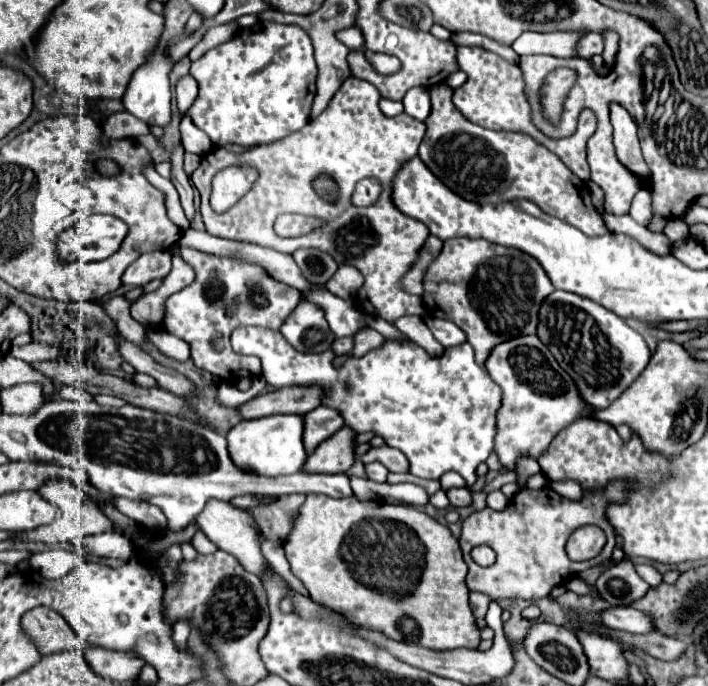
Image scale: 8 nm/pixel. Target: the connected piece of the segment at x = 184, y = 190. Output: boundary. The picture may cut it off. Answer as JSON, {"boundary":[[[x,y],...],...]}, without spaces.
{"boundary":[[[175,149],[171,156],[172,165],[172,178],[171,181],[175,185],[181,205],[184,206],[184,212],[189,220],[195,215],[193,199],[194,188],[191,184],[190,177],[184,172],[183,169],[183,149]]]}

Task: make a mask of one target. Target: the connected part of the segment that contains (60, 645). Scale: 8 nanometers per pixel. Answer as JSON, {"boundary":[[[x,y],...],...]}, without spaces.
{"boundary":[[[35,607],[27,611],[21,619],[23,629],[37,643],[41,655],[65,651],[73,647],[75,633],[67,621],[49,607]]]}

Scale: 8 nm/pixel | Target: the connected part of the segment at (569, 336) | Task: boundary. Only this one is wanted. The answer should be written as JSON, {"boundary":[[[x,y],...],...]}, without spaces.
{"boundary":[[[553,291],[547,297],[547,301],[543,301],[539,309],[537,335],[549,347],[549,351],[559,361],[559,365],[575,379],[581,391],[581,397],[595,409],[609,407],[623,393],[623,389],[627,389],[641,375],[641,371],[647,367],[649,357],[651,357],[651,351],[647,343],[643,341],[643,337],[637,331],[633,331],[625,323],[625,319],[617,317],[609,309],[603,309],[603,305],[595,301],[587,301],[587,297],[579,297],[567,291]]]}

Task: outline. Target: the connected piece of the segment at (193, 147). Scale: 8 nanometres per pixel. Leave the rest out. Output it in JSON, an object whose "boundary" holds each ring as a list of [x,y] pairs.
{"boundary":[[[187,115],[183,116],[179,130],[185,152],[203,156],[211,150],[209,137],[195,126]]]}

